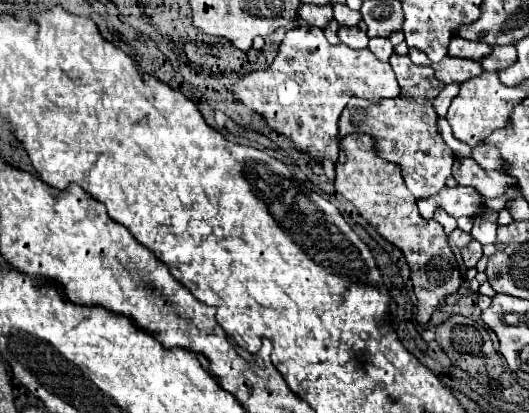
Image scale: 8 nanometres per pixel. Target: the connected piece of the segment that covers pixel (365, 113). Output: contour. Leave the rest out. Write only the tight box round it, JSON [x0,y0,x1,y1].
[338,55,456,199]

